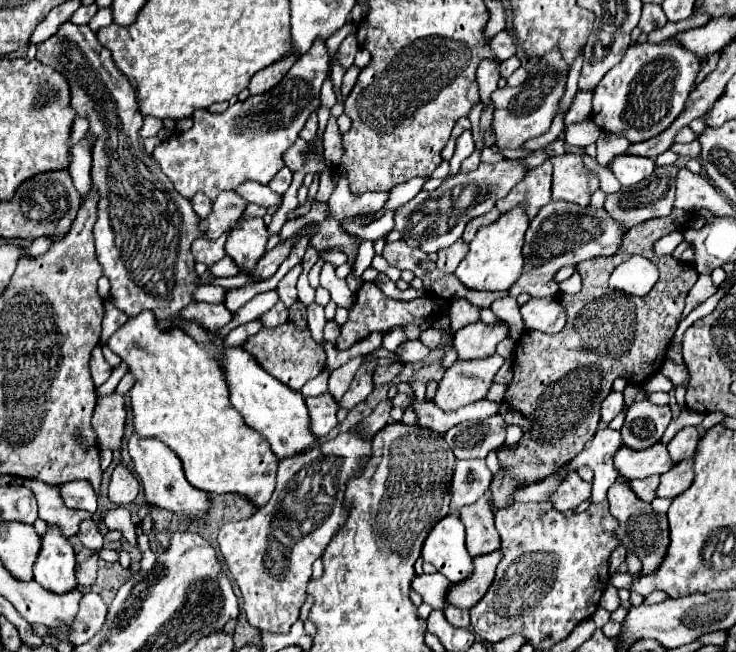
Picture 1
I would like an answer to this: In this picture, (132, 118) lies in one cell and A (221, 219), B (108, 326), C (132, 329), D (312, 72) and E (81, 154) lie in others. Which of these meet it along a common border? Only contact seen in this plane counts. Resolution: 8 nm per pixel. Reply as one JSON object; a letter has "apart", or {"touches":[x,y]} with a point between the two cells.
{"A":{"touches":[200,228]},"B":{"touches":[120,309]},"C":{"touches":[145,310]},"D":{"touches":[169,178]},"E":{"touches":[92,157]}}

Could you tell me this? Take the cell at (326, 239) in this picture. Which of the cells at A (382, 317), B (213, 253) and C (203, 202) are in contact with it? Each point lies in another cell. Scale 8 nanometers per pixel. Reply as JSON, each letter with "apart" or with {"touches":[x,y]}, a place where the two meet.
{"A":"apart","B":"apart","C":"apart"}

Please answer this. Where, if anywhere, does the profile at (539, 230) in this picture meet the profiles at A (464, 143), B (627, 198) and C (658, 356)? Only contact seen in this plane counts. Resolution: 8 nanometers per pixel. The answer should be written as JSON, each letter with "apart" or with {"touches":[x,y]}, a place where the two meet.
{"A":"apart","B":{"touches":[614,218]},"C":{"touches":[605,256]}}

